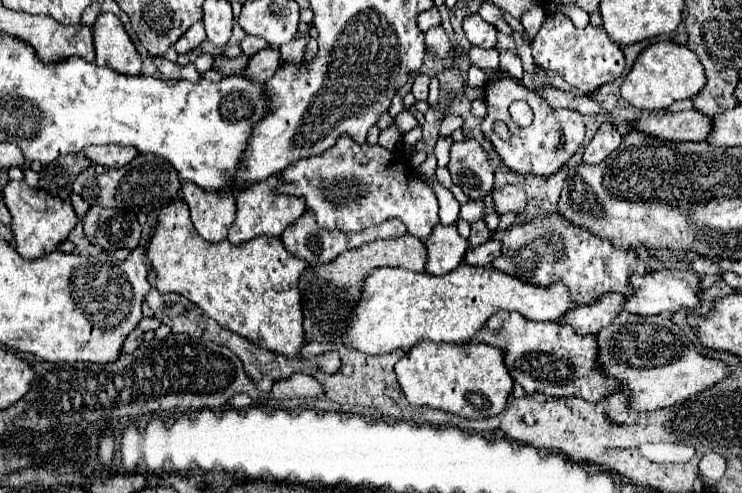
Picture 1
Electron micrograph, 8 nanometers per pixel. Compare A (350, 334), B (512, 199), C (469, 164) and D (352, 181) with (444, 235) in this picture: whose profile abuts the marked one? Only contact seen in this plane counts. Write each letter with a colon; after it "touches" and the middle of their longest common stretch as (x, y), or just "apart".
A: touches (445, 274)
B: apart
C: apart
D: touches (431, 231)

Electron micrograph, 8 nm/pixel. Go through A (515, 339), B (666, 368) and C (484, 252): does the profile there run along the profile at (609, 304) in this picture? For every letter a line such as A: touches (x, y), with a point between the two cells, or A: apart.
A: touches (576, 331)
B: touches (611, 322)
C: apart

